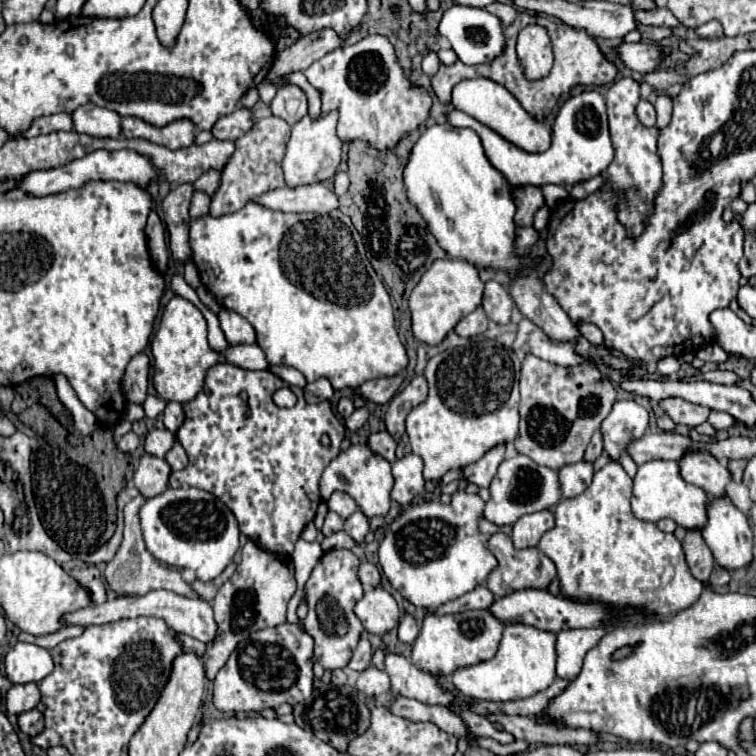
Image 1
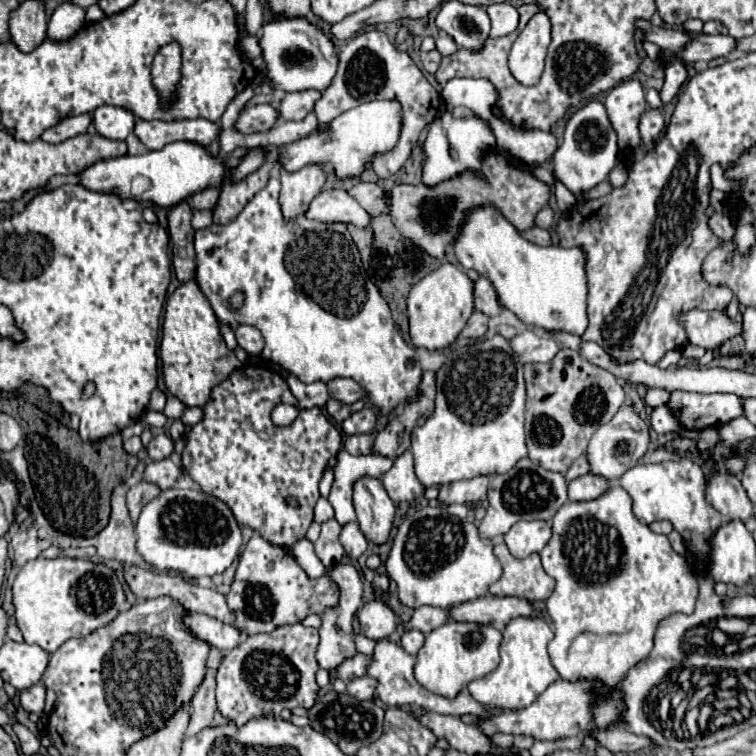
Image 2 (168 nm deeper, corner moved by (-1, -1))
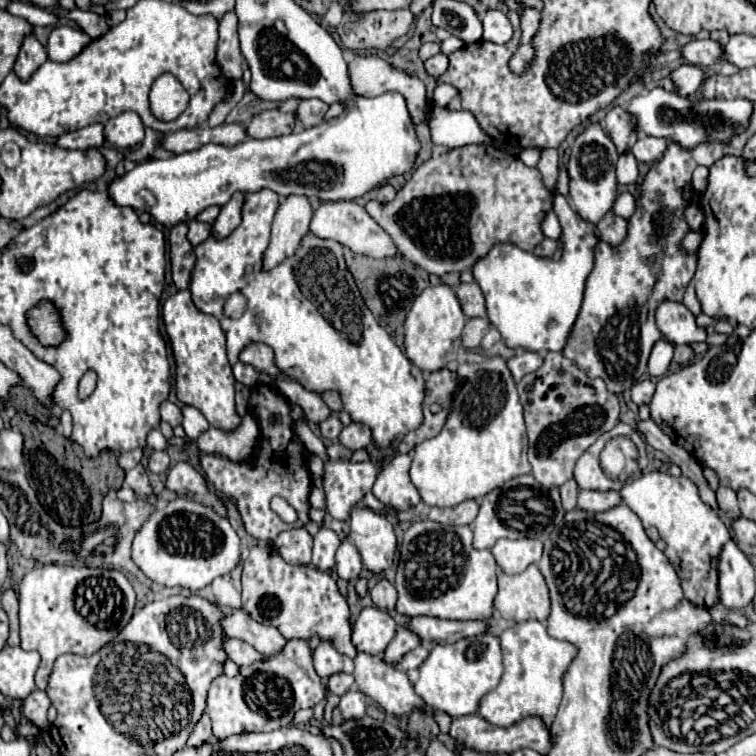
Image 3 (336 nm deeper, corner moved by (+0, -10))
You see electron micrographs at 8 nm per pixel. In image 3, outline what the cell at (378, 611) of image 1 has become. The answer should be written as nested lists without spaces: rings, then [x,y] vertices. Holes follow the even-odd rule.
[[[364,608],[352,626],[352,644],[358,652],[382,654],[396,634],[396,624],[388,612]]]

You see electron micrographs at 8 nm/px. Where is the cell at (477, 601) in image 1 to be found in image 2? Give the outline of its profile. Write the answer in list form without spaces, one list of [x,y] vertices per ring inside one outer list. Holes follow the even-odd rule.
[[[419,607],[415,609],[411,621],[405,623],[405,629],[419,629],[421,633],[429,633],[451,619],[449,611],[451,609],[441,609],[441,607]]]

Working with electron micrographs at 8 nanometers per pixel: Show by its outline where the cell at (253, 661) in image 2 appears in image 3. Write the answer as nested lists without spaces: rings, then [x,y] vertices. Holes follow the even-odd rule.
[[[288,640],[284,650],[270,656],[266,662],[256,662],[240,668],[234,678],[218,676],[208,692],[208,716],[212,718],[212,732],[218,740],[242,732],[272,732],[292,724],[296,710],[314,708],[324,698],[322,680],[314,670],[308,640]]]

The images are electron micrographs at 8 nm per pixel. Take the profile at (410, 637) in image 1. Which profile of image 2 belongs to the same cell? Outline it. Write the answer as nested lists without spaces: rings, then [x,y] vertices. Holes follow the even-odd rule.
[[[405,631],[405,633],[401,635],[401,645],[403,645],[403,649],[405,649],[409,655],[417,655],[417,651],[419,651],[421,645],[423,645],[423,641],[425,641],[425,635],[423,635],[421,631]]]

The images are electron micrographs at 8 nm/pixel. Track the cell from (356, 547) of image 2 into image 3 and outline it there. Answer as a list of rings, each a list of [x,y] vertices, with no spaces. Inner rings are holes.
[[[344,540],[336,552],[336,572],[342,580],[358,580],[362,558],[350,540]]]

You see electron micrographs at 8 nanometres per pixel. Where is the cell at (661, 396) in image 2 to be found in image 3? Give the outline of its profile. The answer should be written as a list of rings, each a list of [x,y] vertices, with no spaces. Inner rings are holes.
[[[642,380],[642,382],[638,382],[638,384],[634,384],[632,386],[632,400],[634,400],[634,404],[648,404],[650,402],[650,398],[652,398],[652,394],[654,394],[654,390],[656,390],[656,386],[654,386],[654,382],[652,380]]]

